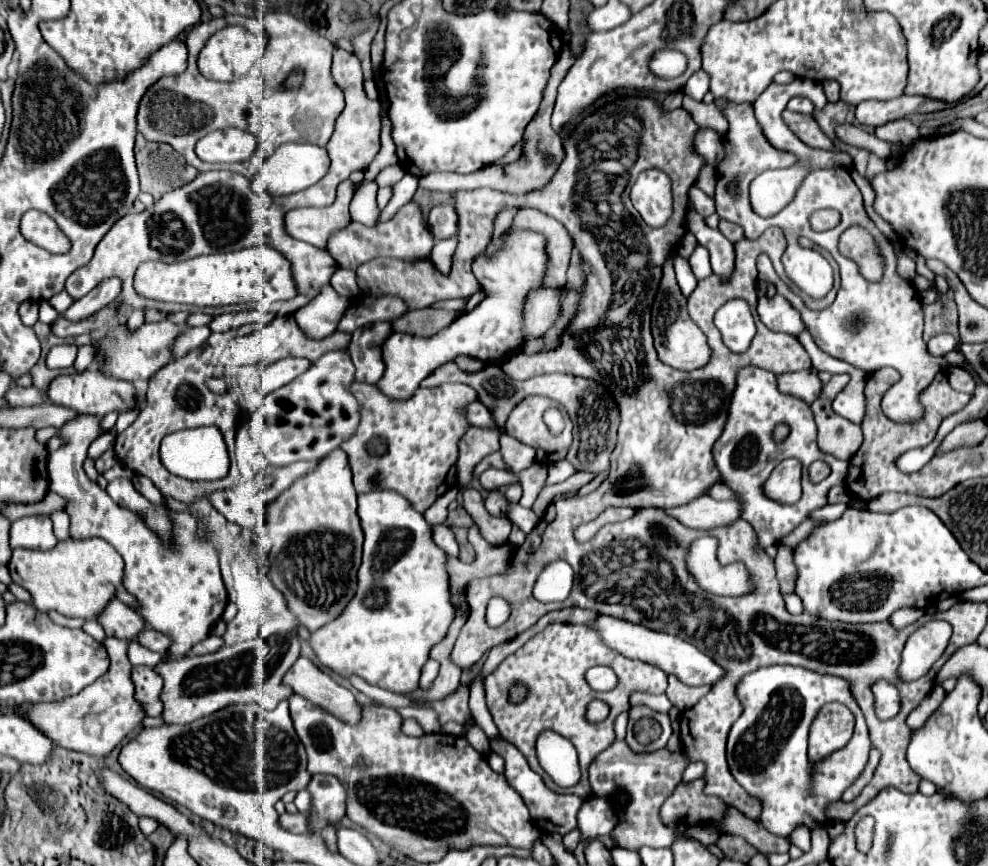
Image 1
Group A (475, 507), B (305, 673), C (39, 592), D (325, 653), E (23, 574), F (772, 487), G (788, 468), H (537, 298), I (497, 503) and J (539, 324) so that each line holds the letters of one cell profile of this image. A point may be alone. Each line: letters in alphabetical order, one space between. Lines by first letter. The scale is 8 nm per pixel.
A
B
C E
D
F G
H J
I

